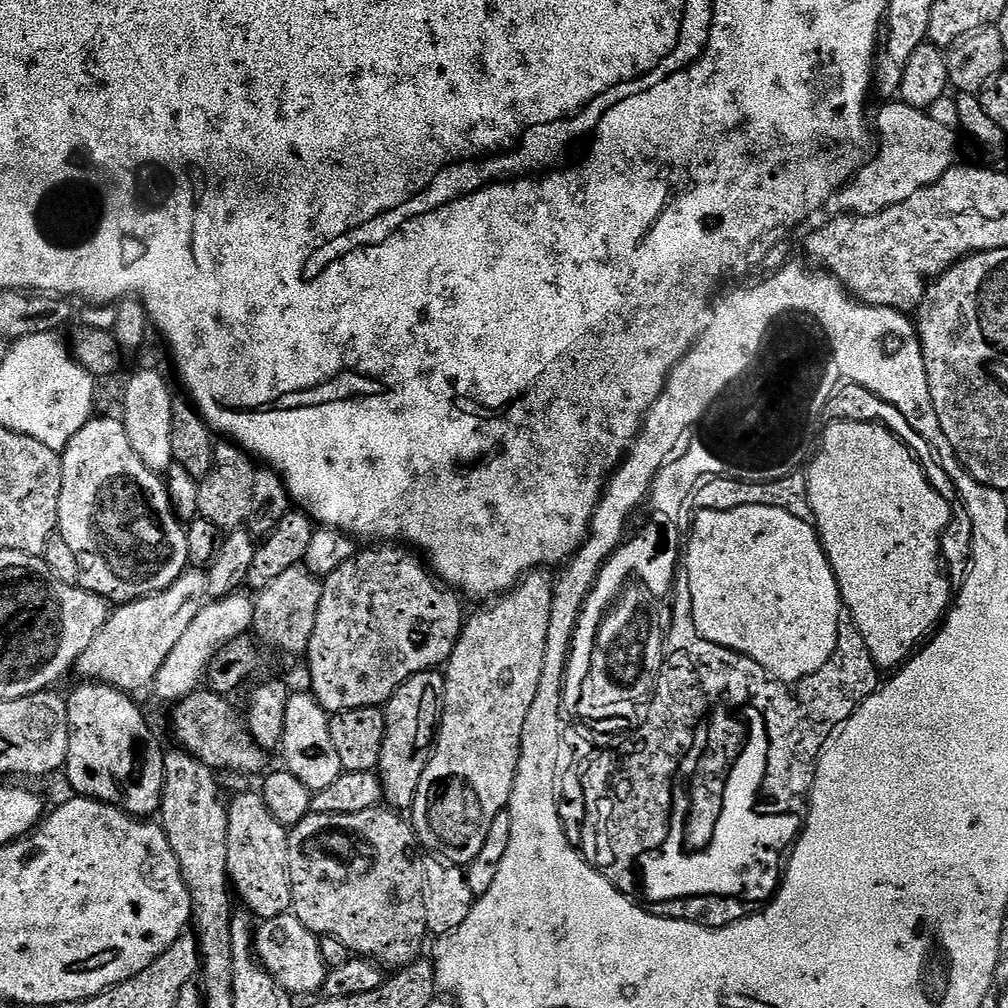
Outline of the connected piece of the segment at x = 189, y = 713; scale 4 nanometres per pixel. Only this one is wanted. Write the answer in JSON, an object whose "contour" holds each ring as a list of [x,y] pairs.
{"contour":[[[197,690],[172,709],[172,732],[183,751],[198,758],[206,767],[213,770],[229,768],[232,772],[241,772],[244,776],[252,776],[255,772],[263,773],[266,753],[254,742],[248,732],[245,721],[232,709],[227,695],[211,690]]]}

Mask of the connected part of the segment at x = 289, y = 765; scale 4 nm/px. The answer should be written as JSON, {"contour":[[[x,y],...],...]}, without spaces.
{"contour":[[[307,691],[289,695],[286,702],[286,724],[284,733],[282,734],[282,742],[280,748],[284,752],[283,767],[290,773],[294,774],[294,778],[298,778],[298,782],[302,782],[302,786],[306,786],[309,792],[317,792],[318,790],[326,790],[326,786],[330,786],[344,771],[342,766],[342,758],[338,758],[338,750],[334,750],[334,742],[330,742],[330,726],[328,725],[330,716],[324,711],[324,707],[316,701],[316,697]]]}

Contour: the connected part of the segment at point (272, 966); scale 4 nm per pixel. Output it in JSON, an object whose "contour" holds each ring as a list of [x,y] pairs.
{"contour":[[[287,912],[263,921],[254,932],[254,949],[261,967],[269,972],[289,995],[319,993],[323,989],[328,967],[321,954],[319,937],[303,926],[295,913]]]}

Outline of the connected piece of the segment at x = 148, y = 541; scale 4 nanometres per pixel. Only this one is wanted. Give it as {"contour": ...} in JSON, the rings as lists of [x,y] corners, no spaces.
{"contour":[[[100,416],[90,419],[62,453],[62,494],[58,502],[58,536],[76,559],[80,571],[79,587],[93,592],[119,606],[140,600],[144,596],[167,590],[189,567],[186,550],[186,531],[172,511],[167,490],[160,492],[160,500],[151,505],[151,494],[145,489],[149,470],[142,458],[134,454],[130,438],[124,432],[123,419]]]}

